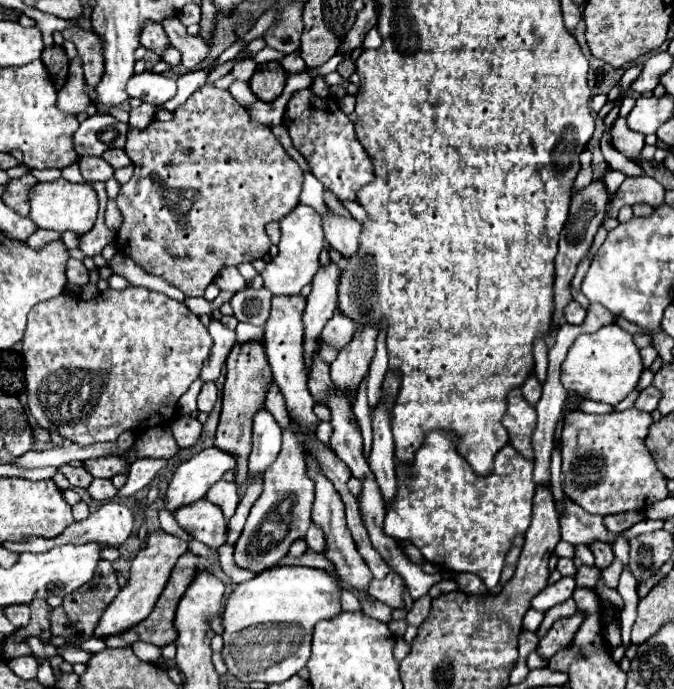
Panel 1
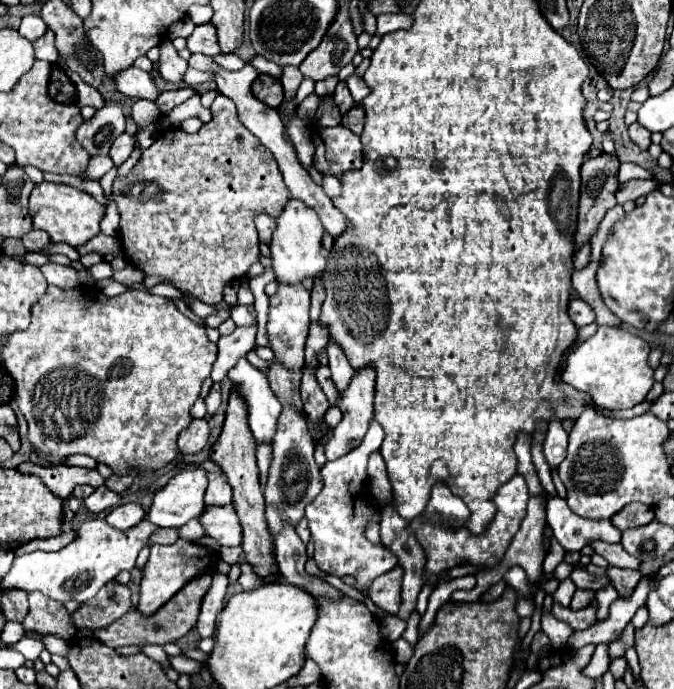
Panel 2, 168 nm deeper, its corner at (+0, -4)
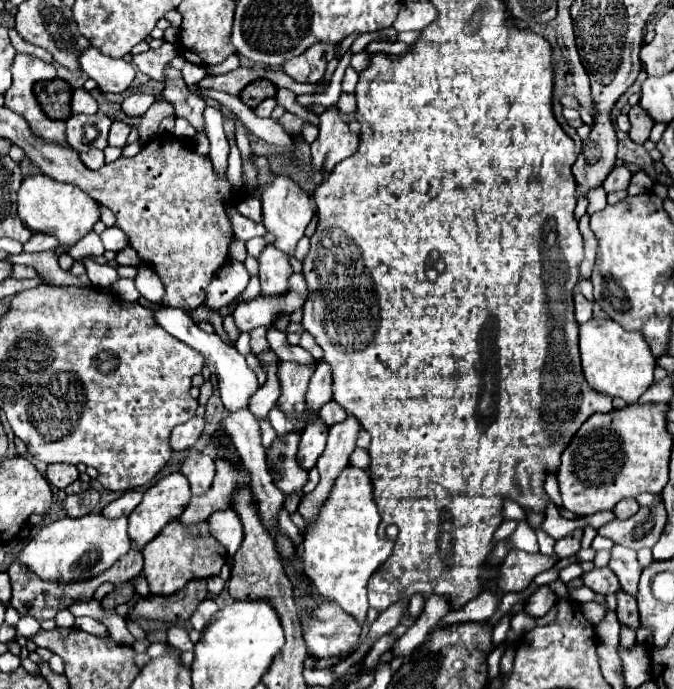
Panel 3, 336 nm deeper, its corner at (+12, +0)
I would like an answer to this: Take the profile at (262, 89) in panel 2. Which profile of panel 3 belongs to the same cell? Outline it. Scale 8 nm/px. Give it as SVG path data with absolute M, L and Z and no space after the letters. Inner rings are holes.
M256 79L240 91L242 103L246 103L250 109L256 109L264 99L274 95L276 95L276 85L268 79Z

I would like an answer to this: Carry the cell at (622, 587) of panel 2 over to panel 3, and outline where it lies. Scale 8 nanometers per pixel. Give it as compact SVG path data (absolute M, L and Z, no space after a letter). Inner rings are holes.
M622 589L616 591L616 599L618 599L618 607L616 607L616 615L618 615L618 621L622 625L628 625L628 627L640 627L640 621L638 621L638 607L636 607L636 599L632 599L632 595L624 593Z

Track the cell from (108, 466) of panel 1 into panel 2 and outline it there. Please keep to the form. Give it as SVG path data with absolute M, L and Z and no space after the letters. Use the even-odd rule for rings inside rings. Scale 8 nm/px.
M26 461L18 467L22 473L36 475L40 477L54 495L60 495L62 499L67 499L74 491L76 485L92 485L100 487L104 483L102 475L96 469L82 469L82 467L72 467L72 465L52 465L44 467L40 463Z

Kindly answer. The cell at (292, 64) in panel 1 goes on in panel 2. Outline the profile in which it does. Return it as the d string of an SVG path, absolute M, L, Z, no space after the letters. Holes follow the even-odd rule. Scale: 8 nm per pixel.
M283 67L282 77L280 80L284 91L284 101L282 101L282 105L286 105L288 101L294 99L300 81L302 81L302 75L300 75L298 67ZM290 75L292 75L292 77L290 77Z

